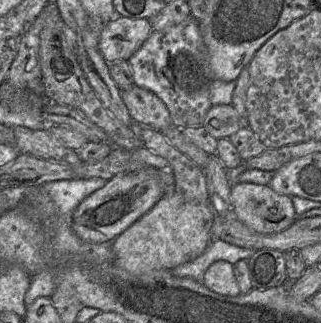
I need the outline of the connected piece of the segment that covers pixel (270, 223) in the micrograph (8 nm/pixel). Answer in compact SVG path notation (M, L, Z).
M234 183L230 202L235 218L258 233L278 233L297 220L292 197L276 193L269 185Z

